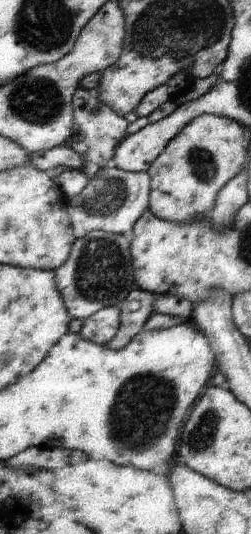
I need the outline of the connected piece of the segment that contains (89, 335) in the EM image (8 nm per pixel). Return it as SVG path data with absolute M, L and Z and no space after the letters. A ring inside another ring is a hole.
M107 307L84 319L79 334L85 340L105 346L117 334L119 325L120 310L118 307Z

